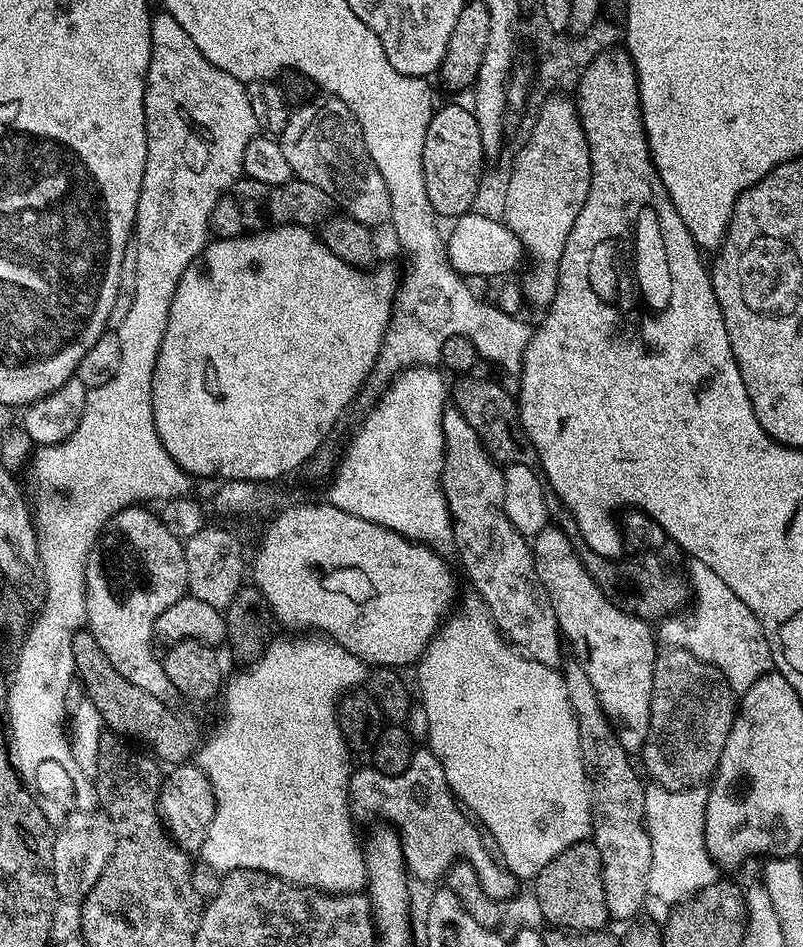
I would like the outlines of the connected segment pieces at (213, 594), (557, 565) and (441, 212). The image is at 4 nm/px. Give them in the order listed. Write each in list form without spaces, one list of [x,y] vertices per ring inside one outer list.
[[[205,526],[198,530],[193,537],[185,539],[183,546],[190,595],[202,602],[207,602],[210,606],[227,610],[246,580],[244,548],[240,545],[239,538],[224,528]]]
[[[555,526],[539,532],[530,544],[532,556],[536,559],[536,573],[548,601],[552,603],[563,639],[567,643],[569,640],[573,650],[581,656],[577,657],[594,685],[598,702],[602,702],[602,710],[616,731],[618,742],[622,742],[628,753],[636,754],[643,749],[650,730],[652,679],[658,640],[649,621],[639,620],[609,599],[605,589],[596,584],[584,568],[571,542],[570,536]]]
[[[460,104],[437,107],[430,118],[430,126],[426,126],[426,142],[422,146],[422,174],[426,182],[426,198],[430,198],[430,206],[434,206],[437,217],[459,218],[465,212],[473,211],[475,204],[472,203],[480,192],[480,175],[484,172],[484,164],[486,165],[486,157],[475,111],[471,107],[463,108]]]

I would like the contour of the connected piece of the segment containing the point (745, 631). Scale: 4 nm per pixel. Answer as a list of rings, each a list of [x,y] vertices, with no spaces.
[[[695,558],[687,562],[687,579],[694,593],[692,608],[690,604],[659,621],[659,639],[665,645],[686,650],[702,662],[711,664],[722,673],[733,693],[742,694],[747,688],[754,686],[759,676],[773,667],[770,646],[766,642],[762,626],[758,618],[754,618],[750,606],[746,606],[746,602],[742,602],[742,598],[738,598],[738,594],[734,594],[734,590],[730,590],[730,586],[726,586],[726,582],[722,582],[722,578],[718,578],[718,574],[714,574],[714,570],[706,566],[706,562]]]

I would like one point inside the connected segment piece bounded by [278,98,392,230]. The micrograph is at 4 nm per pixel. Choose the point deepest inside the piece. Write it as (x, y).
(322, 142)

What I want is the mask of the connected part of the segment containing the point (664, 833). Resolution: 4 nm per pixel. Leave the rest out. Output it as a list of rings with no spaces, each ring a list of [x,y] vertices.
[[[648,786],[644,790],[646,814],[644,821],[650,834],[652,869],[648,879],[648,891],[667,906],[675,906],[698,890],[710,886],[718,879],[718,865],[706,850],[704,827],[706,826],[706,802],[708,788],[697,786],[670,790]]]

